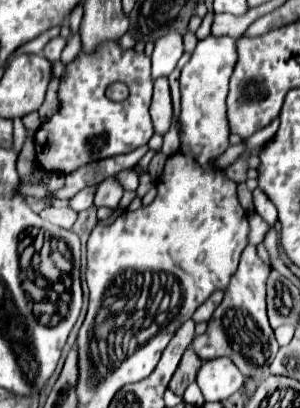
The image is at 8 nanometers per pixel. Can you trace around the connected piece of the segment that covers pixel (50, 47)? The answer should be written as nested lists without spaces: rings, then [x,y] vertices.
[[[56,37],[56,39],[48,41],[48,45],[44,47],[42,53],[44,53],[44,57],[46,57],[48,61],[58,61],[64,45],[66,45],[66,39],[64,39],[64,37]]]

